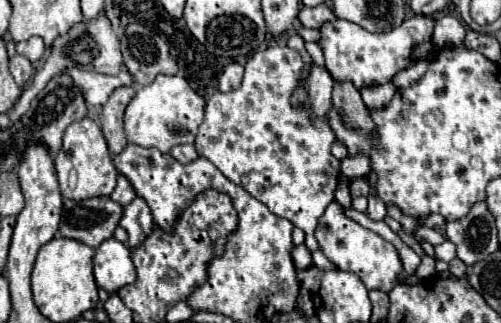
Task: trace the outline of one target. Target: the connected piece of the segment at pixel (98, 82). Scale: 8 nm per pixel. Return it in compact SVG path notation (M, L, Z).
M122 64L120 72L116 76L106 76L100 72L86 72L80 68L72 68L66 70L66 74L70 74L74 78L74 82L82 88L84 98L90 106L96 104L106 104L106 100L110 98L110 94L120 88L120 86L132 86L132 74L128 72L128 68Z

